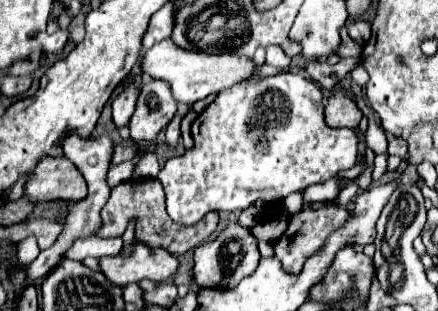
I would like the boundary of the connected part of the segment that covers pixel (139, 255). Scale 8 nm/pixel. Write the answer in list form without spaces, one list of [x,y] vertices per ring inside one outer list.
[[[136,244],[132,256],[104,256],[100,258],[100,272],[116,286],[124,288],[130,282],[140,282],[144,278],[162,282],[176,274],[178,260],[164,248],[150,248]]]

